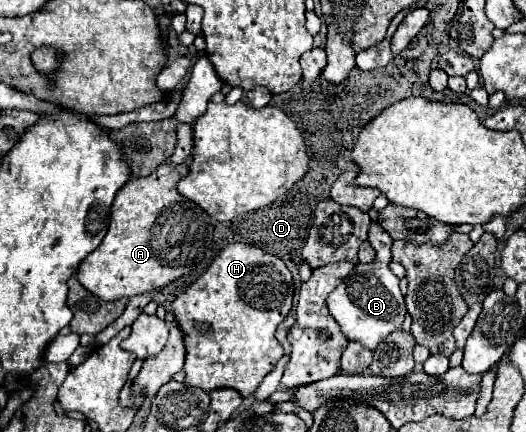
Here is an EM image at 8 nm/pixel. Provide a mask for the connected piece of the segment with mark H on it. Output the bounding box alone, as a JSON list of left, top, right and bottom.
[172,244,292,396]

